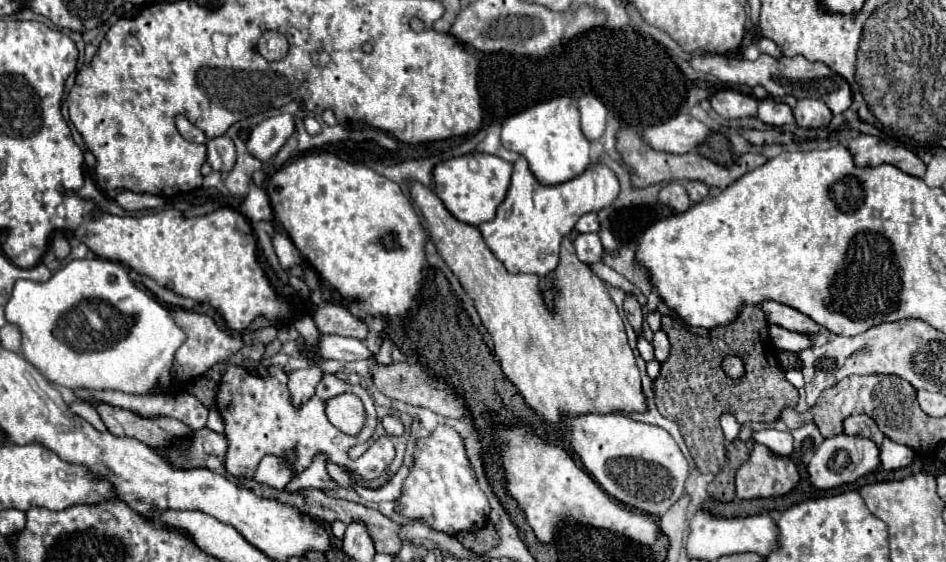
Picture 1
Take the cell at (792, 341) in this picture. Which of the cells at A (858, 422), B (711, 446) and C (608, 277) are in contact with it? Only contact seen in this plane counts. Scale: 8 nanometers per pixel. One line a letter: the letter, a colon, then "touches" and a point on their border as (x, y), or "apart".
A: apart
B: touches (769, 334)
C: apart

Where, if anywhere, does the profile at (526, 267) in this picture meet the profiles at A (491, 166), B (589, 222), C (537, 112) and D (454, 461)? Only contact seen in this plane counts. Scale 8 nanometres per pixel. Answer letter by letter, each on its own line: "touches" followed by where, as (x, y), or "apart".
A: touches (502, 200)
B: touches (582, 215)
C: touches (551, 185)
D: apart

